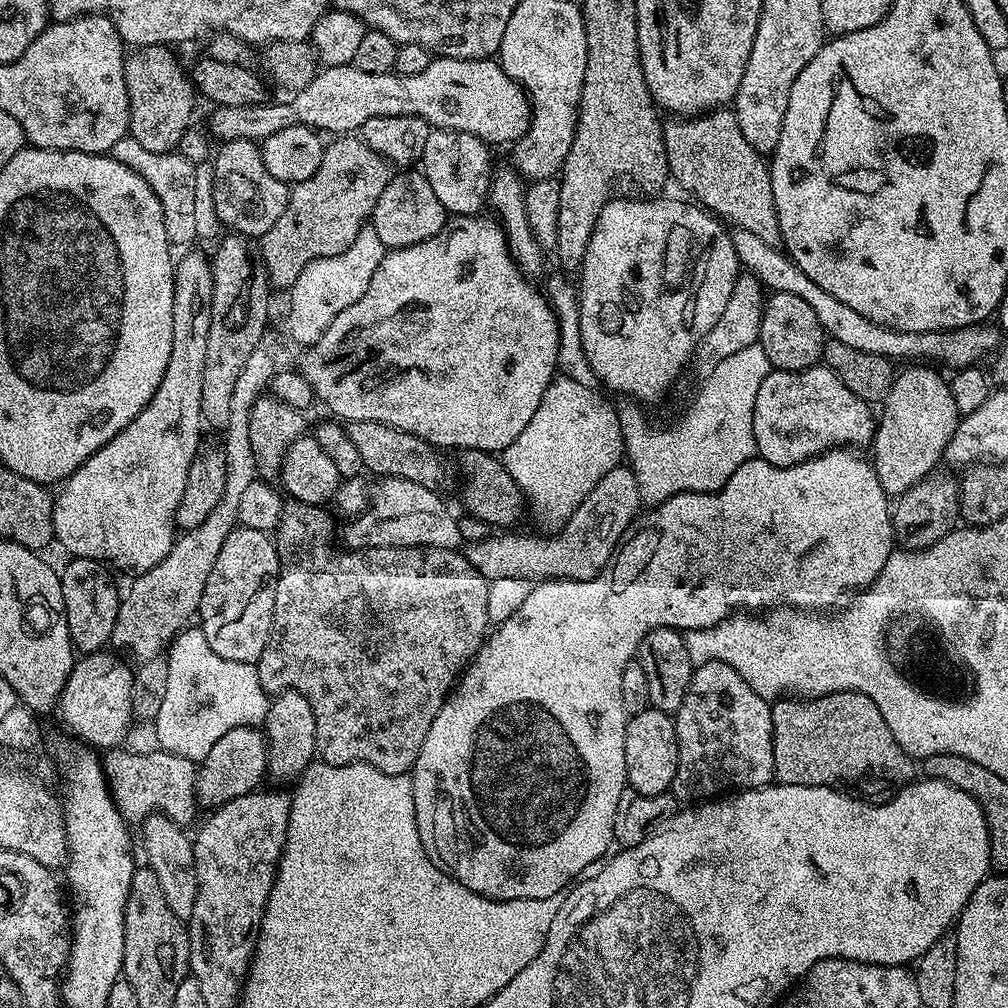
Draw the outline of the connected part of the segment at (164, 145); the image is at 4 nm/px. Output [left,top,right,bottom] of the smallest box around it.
[124,44,198,152]

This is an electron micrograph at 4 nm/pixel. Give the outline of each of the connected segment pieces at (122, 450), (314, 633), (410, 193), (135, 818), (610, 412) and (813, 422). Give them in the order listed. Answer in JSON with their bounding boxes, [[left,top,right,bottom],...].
[[53,256,212,574],[256,502,490,776],[370,170,450,249],[102,750,198,826],[502,376,626,530],[754,366,877,466]]

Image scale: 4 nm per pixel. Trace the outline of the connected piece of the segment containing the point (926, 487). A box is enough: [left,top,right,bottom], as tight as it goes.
[892,470,960,550]

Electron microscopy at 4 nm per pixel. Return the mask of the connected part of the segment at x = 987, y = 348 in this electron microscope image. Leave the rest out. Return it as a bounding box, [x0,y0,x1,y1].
[730,227,1002,370]

